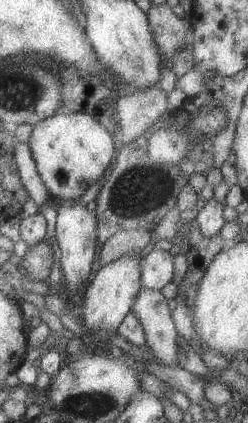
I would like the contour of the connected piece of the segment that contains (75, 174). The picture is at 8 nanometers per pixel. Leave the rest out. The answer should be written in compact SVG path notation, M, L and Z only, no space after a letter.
M60 111L32 127L28 143L35 155L37 168L57 201L82 196L87 186L104 177L116 155L113 133L95 116Z

